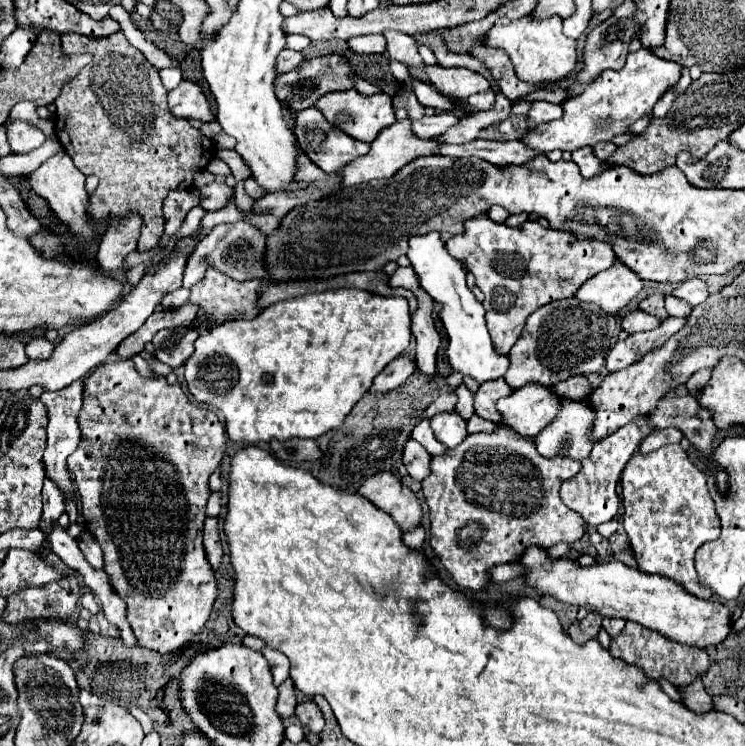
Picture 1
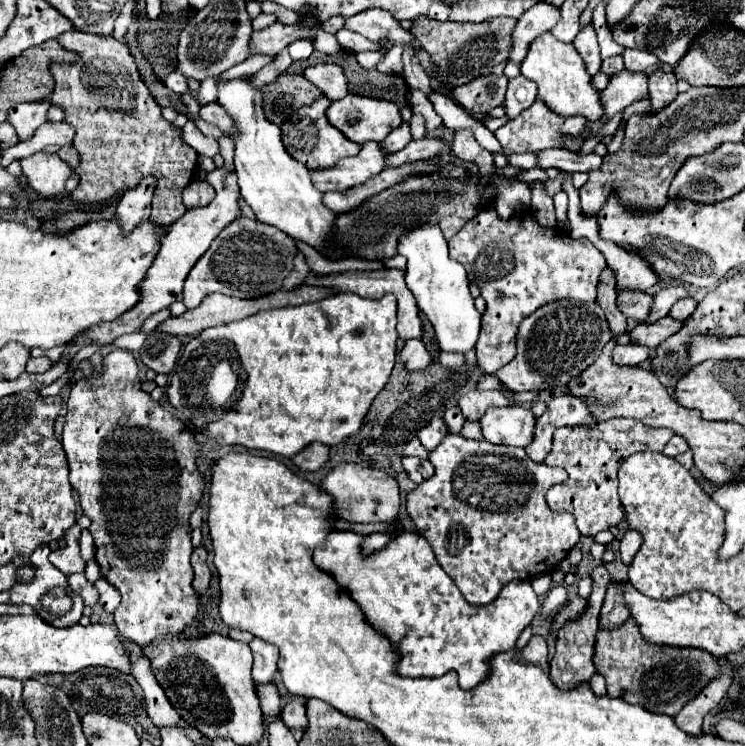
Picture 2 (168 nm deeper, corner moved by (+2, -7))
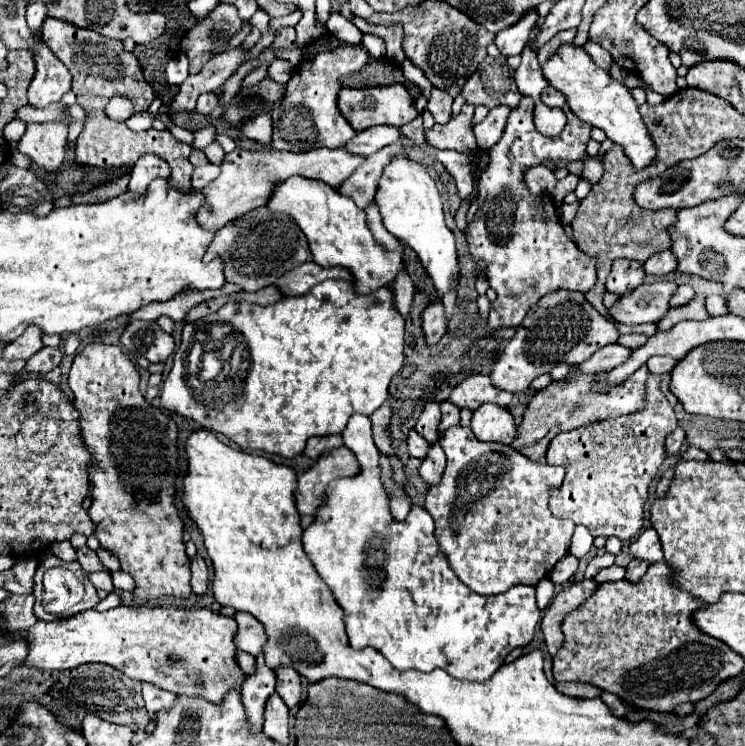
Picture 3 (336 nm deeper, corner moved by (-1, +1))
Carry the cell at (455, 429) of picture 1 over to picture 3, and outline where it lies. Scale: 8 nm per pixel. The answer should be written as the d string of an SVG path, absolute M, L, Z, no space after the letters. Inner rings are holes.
M429 403L421 417L415 423L415 431L429 443L437 443L439 439L439 423L441 423L441 411L439 411L439 403Z

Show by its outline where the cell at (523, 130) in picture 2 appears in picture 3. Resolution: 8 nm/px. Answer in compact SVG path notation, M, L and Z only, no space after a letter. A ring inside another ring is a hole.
M545 87L541 101L565 111L565 129L553 139L541 135L533 125L533 99L527 95L521 97L519 105L511 111L503 137L489 149L489 165L479 179L479 211L467 225L467 251L475 265L475 275L479 277L479 263L483 263L489 287L497 293L487 321L489 329L519 327L525 313L551 291L575 289L587 293L597 283L597 257L589 257L577 249L557 219L555 209L545 205L545 199L551 197L533 197L523 183L523 171L541 165L545 159L557 161L557 167L583 159L593 127L579 121L579 117L567 109L567 101L557 89Z

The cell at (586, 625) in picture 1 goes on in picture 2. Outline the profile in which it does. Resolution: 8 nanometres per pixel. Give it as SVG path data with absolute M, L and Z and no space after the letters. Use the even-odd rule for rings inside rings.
M596 565L592 569L592 593L590 593L588 611L578 621L570 621L568 627L564 625L564 629L560 629L560 635L556 641L556 653L550 661L550 675L558 689L576 689L576 685L588 683L590 677L594 675L592 655L594 655L594 641L596 641L596 631L598 631L598 611L602 607L610 581L612 579L610 579L608 569L604 565Z

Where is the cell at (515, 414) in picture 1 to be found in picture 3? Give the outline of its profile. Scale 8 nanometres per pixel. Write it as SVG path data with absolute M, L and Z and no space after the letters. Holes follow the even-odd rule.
M483 403L479 409L475 409L471 429L481 441L497 441L505 445L511 445L519 435L515 417L507 407L499 407L495 403Z

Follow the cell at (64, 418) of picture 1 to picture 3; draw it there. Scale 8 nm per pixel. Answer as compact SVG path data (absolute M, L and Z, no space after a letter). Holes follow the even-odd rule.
M79 547L79 549L75 549L75 551L77 551L77 561L81 563L81 567L83 567L85 573L91 573L91 571L105 571L105 567L99 563L95 551L89 551L87 547Z

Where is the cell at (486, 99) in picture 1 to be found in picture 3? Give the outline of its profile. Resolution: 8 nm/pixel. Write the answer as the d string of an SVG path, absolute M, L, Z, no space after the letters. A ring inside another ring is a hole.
M485 57L479 69L467 79L461 95L469 105L485 105L493 109L495 105L519 103L519 91L513 79L513 69L507 65L505 57Z

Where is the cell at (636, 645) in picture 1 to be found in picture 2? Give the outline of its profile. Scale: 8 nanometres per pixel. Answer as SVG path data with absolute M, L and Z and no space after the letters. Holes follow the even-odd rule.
M632 619L616 629L598 629L592 661L596 673L606 679L608 697L620 697L632 705L640 705L652 713L668 713L670 717L674 717L722 673L718 657L712 657L704 649L668 649L668 645L648 645Z

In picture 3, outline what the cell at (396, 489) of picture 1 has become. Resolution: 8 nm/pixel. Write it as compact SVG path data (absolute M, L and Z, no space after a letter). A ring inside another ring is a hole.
M347 447L331 449L323 453L323 457L299 477L297 487L297 509L301 515L315 515L323 501L327 499L327 487L335 479L351 479L359 469L359 461L355 453Z

